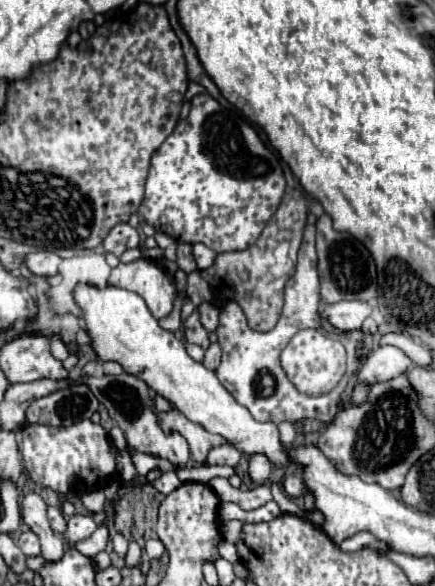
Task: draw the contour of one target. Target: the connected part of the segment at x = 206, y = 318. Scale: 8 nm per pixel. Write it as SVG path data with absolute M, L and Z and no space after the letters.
M203 303L203 305L199 307L199 315L201 315L201 325L203 325L209 333L217 329L217 323L219 323L219 311L217 311L213 305Z

